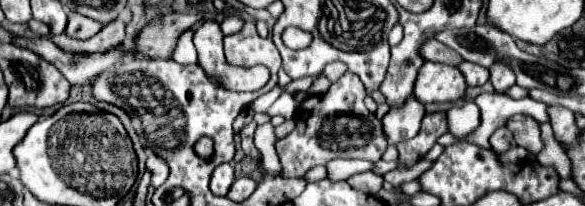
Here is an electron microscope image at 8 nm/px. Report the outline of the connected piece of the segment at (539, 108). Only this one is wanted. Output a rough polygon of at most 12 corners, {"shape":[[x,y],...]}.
{"shape":[[481,93],[481,125],[471,141],[489,145],[491,133],[515,114],[549,122],[548,106],[530,97],[515,100]]}

